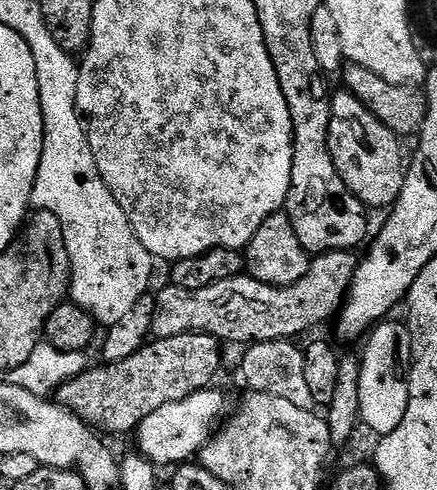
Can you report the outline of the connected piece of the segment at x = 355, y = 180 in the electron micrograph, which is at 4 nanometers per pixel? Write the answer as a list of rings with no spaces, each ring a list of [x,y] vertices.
[[[349,92],[331,95],[328,147],[338,176],[365,208],[387,211],[395,206],[404,187],[406,158],[400,155],[401,139]]]

